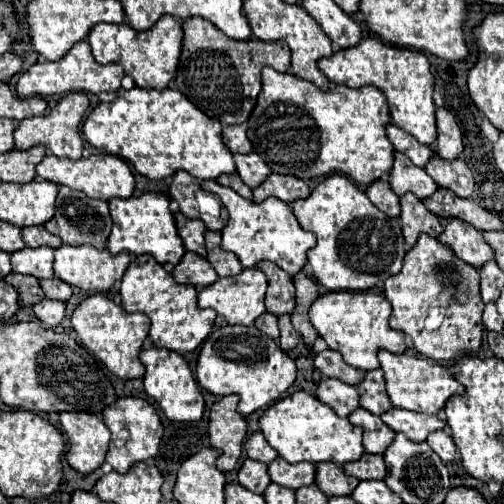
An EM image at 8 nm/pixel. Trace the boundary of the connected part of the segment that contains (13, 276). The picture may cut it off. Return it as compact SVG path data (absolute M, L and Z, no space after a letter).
M11 272L11 274L7 274L5 282L11 284L11 286L15 286L17 294L19 294L19 304L21 306L33 306L33 304L37 304L39 300L45 298L45 294L43 294L37 278Z

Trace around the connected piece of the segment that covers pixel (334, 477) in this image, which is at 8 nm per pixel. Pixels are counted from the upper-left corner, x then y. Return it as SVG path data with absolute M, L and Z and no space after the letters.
M319 462L315 472L315 484L327 496L347 496L357 486L357 478L347 476L339 466L329 462Z

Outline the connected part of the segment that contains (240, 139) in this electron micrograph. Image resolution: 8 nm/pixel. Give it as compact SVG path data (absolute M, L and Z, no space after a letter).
M235 124L235 126L227 126L223 130L223 142L225 146L229 146L231 152L239 152L239 154L249 154L251 152L251 142L247 140L245 134L247 126L245 124Z

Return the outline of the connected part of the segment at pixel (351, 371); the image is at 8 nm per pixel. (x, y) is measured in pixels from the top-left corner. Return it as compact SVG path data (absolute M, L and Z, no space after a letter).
M327 348L323 352L317 352L313 360L315 360L317 372L325 378L337 378L337 380L341 380L345 384L351 384L351 386L359 384L361 378L363 378L363 370L357 370L357 368L345 364L341 354L331 350L331 348Z

